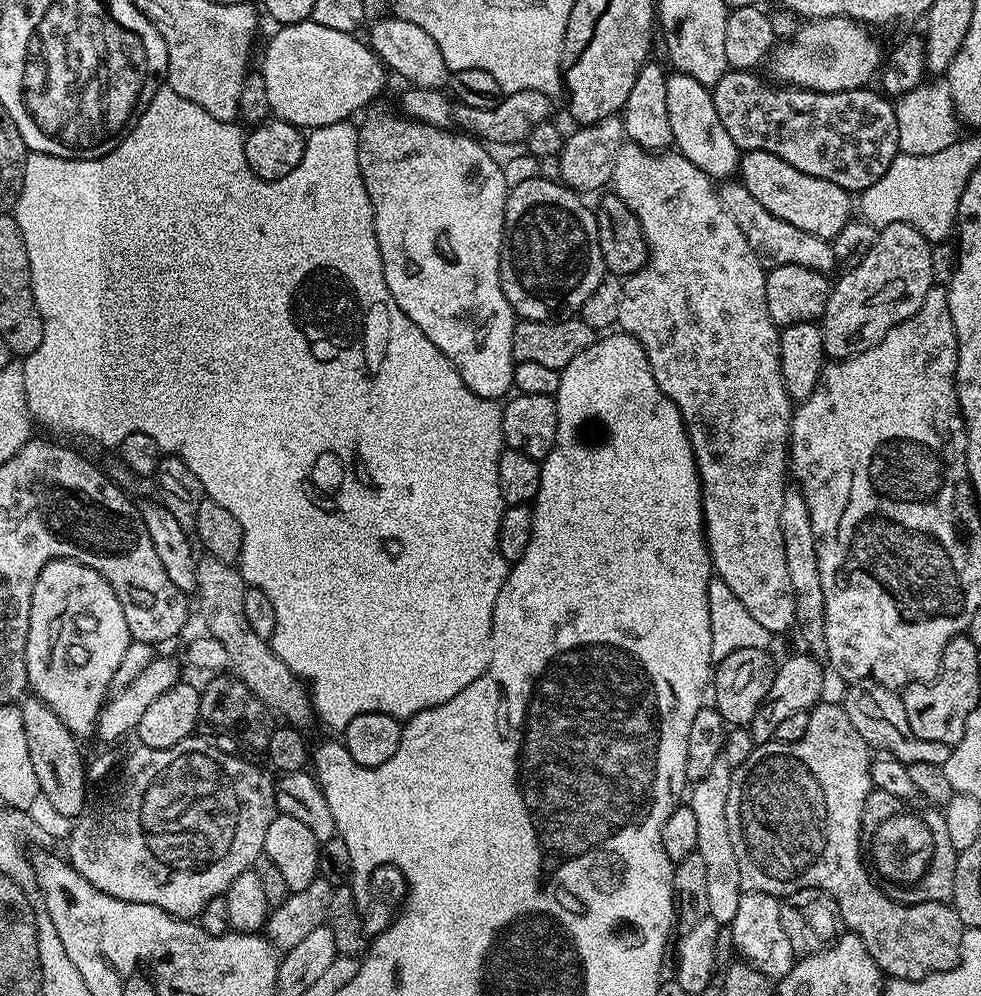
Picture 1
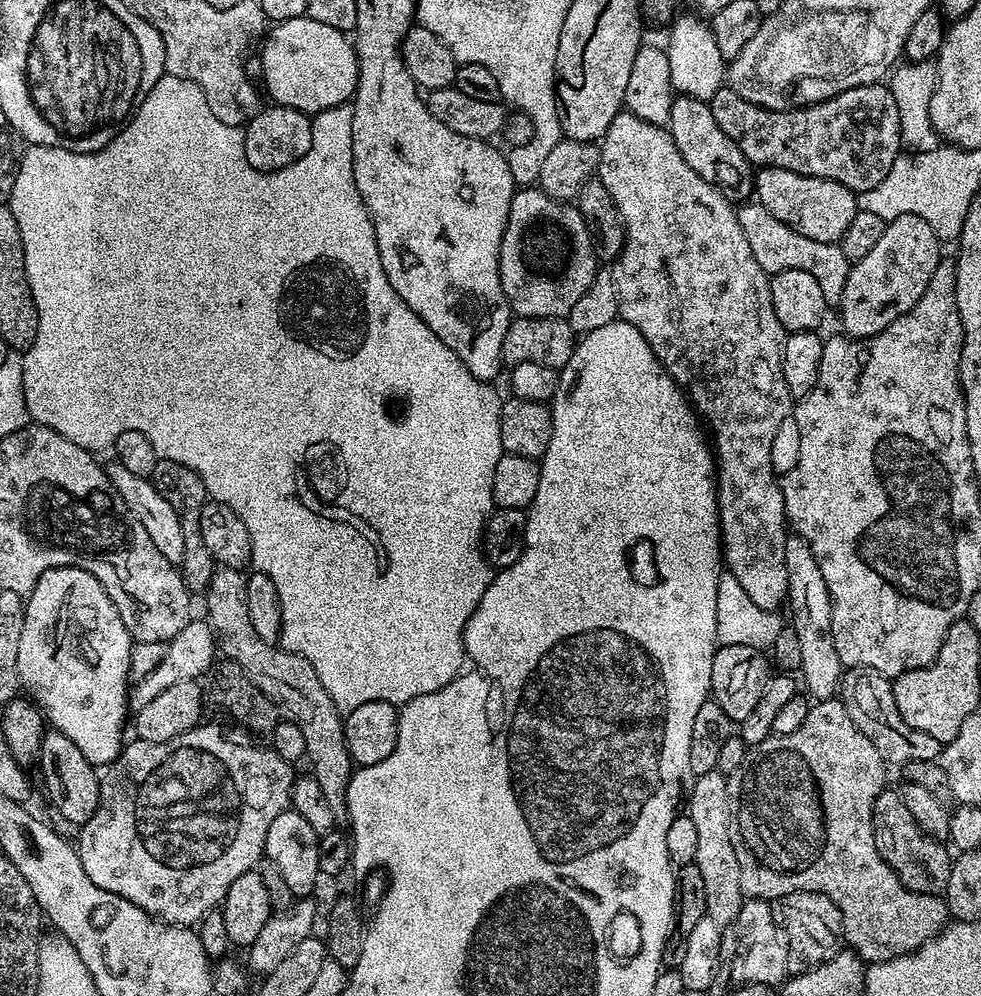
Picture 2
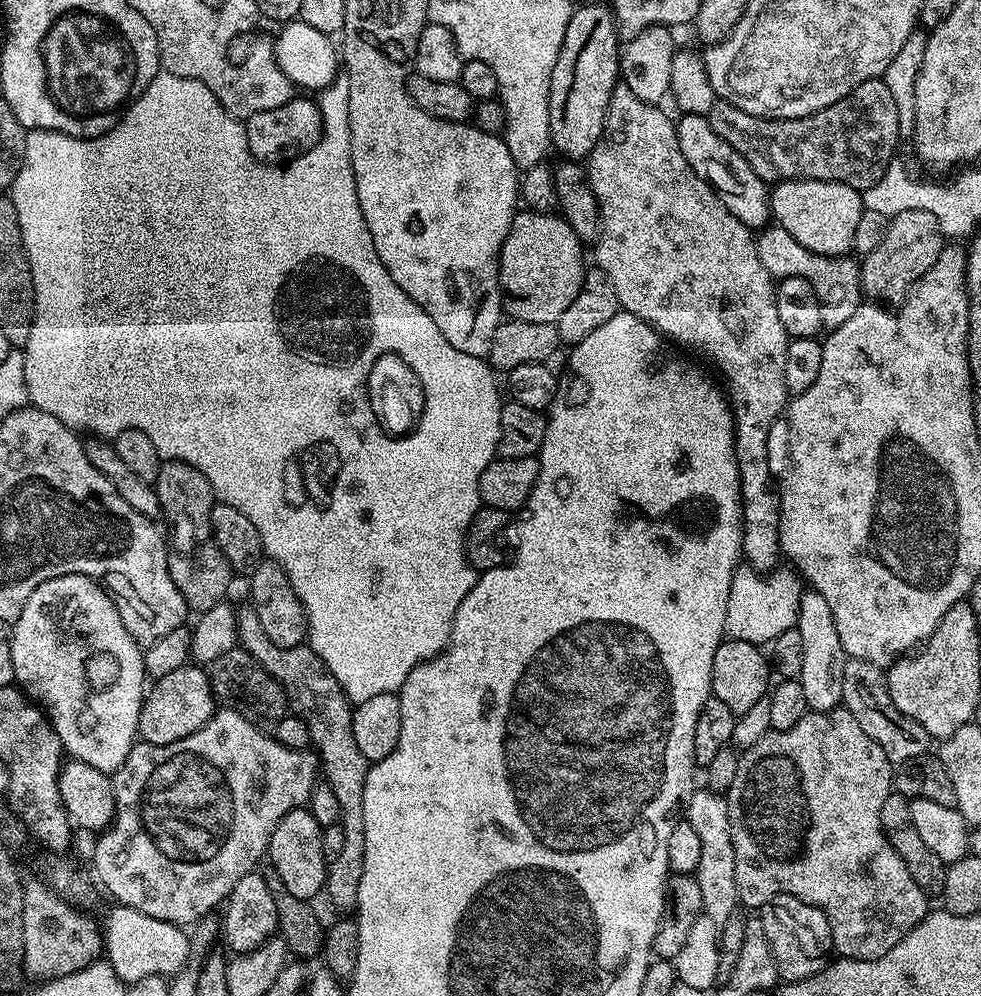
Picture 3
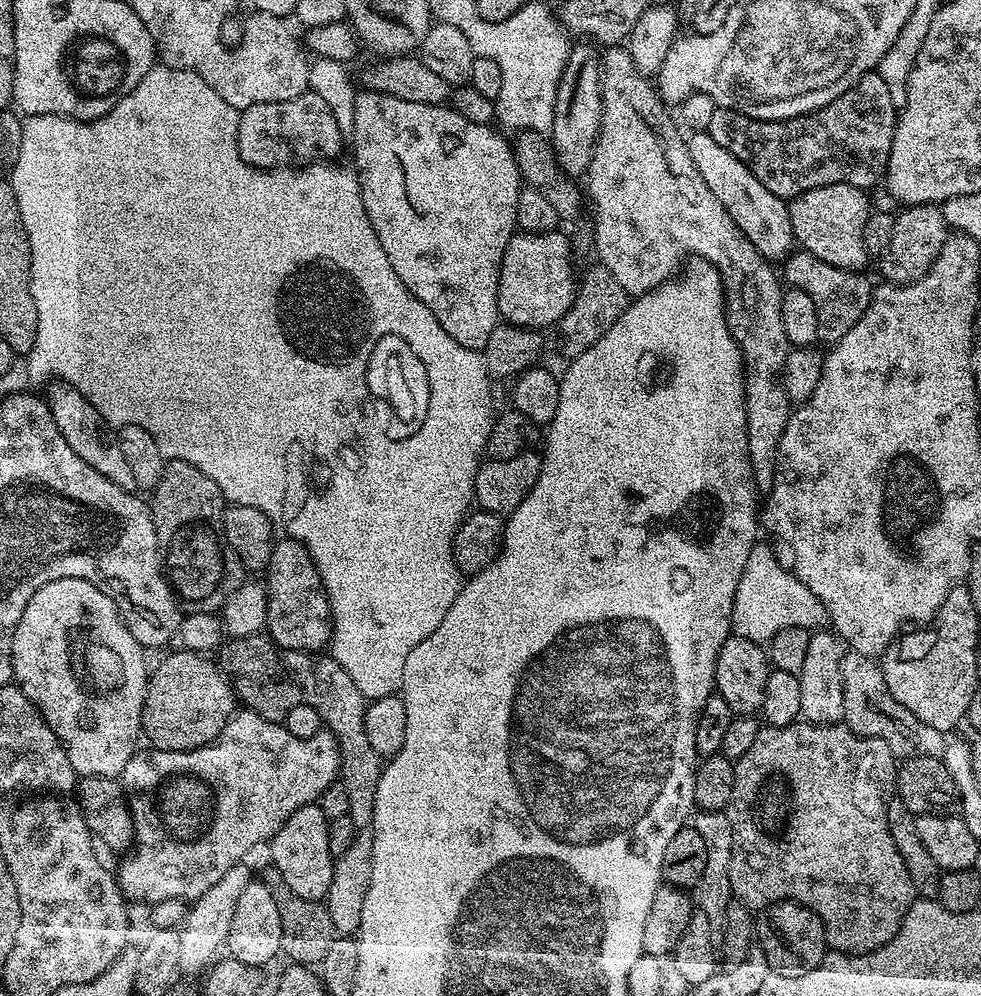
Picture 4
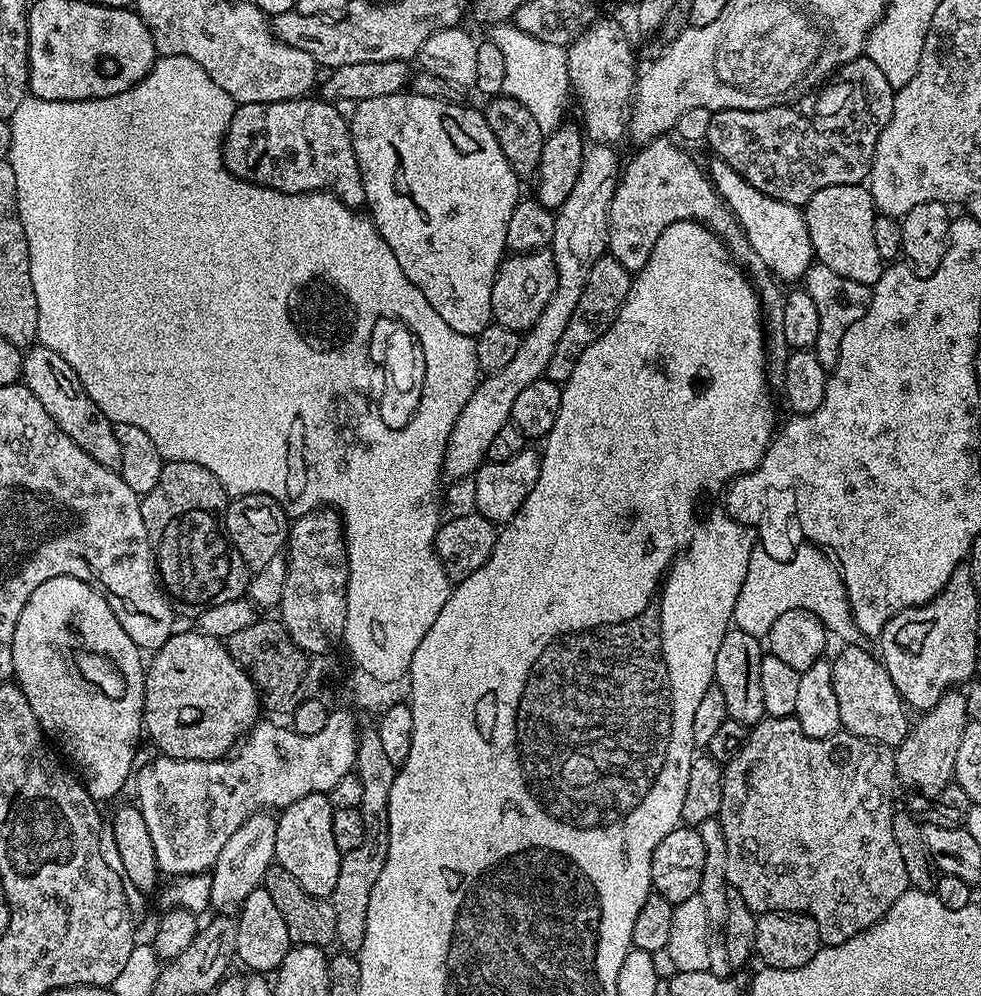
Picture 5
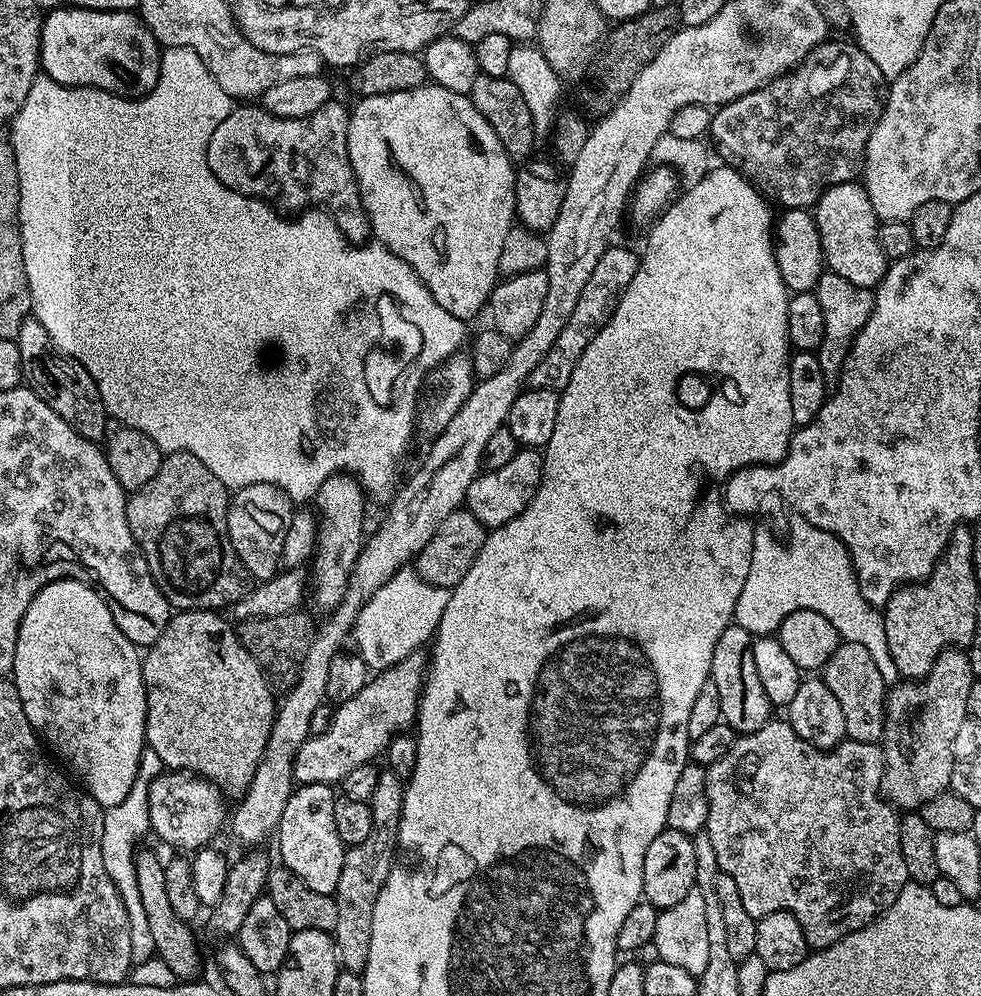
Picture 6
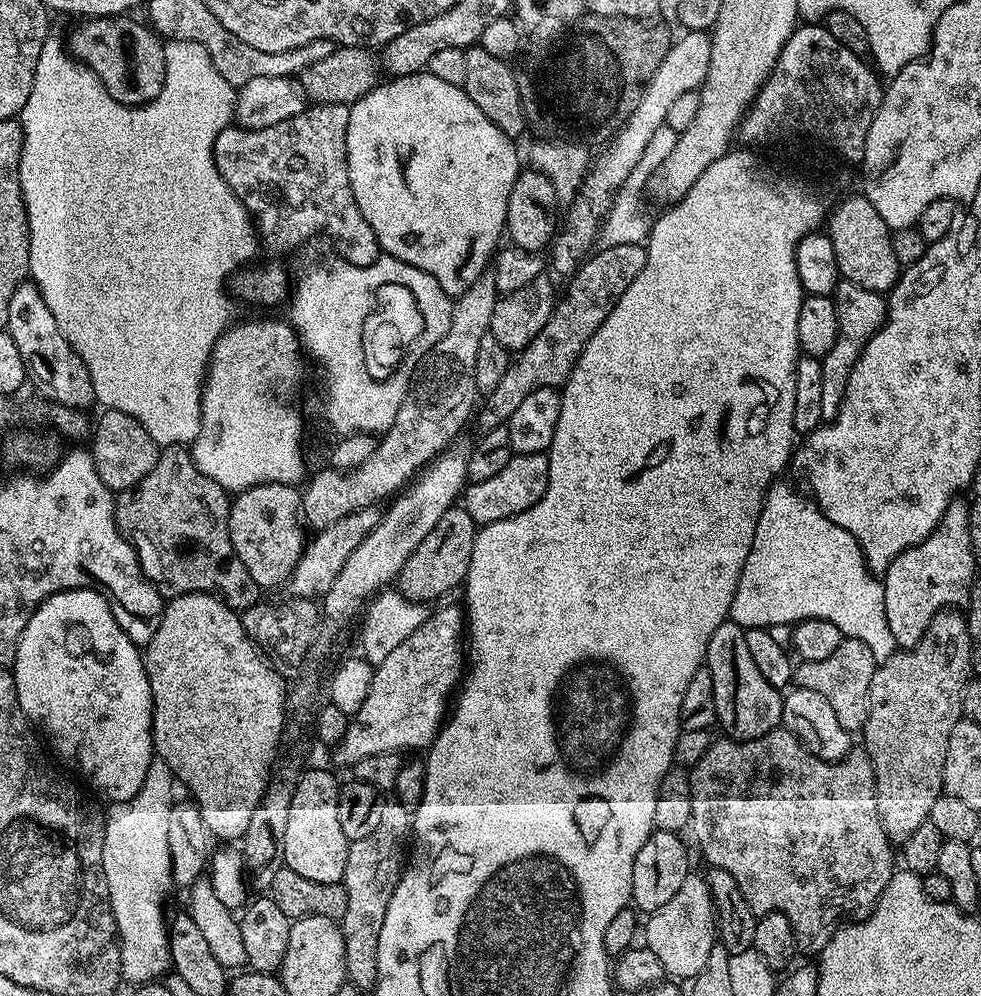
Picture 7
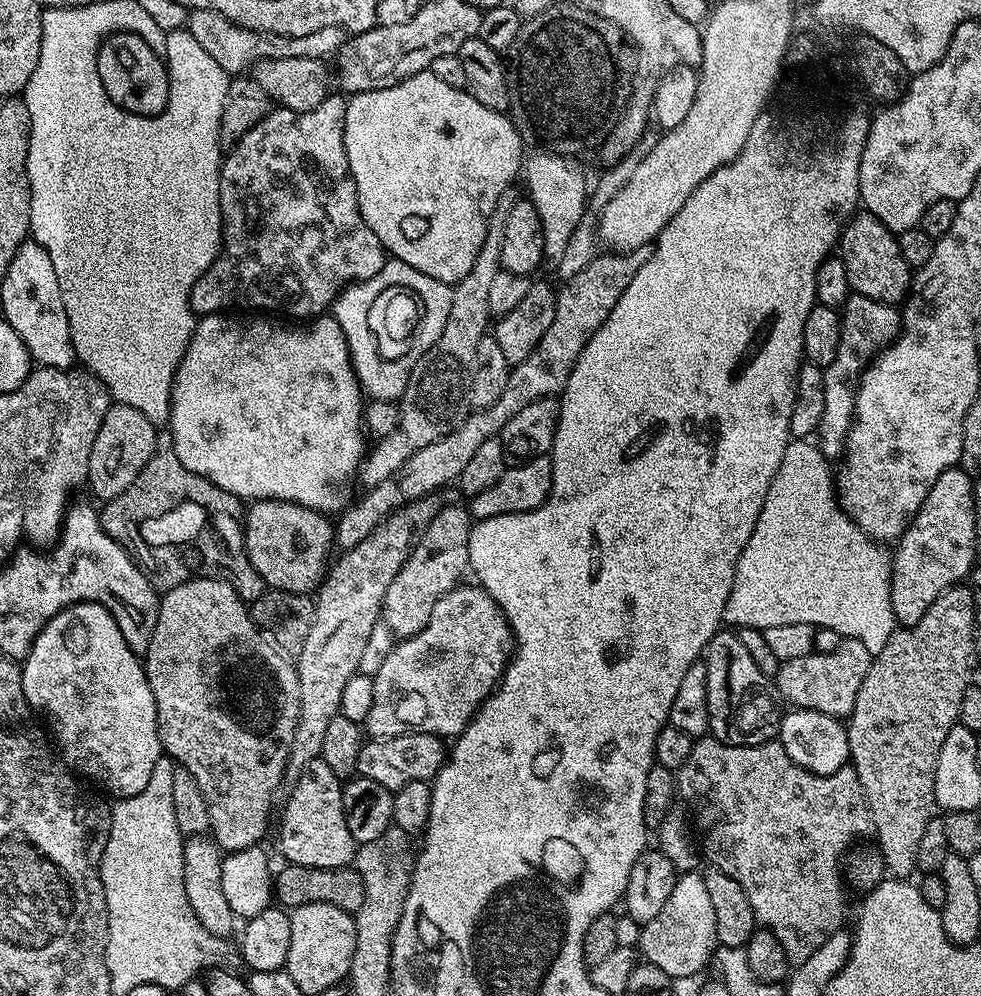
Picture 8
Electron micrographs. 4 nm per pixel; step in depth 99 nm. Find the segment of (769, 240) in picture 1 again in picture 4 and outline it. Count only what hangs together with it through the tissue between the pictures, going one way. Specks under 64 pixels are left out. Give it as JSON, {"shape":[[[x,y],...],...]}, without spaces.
{"shape":[[[803,250],[793,251],[783,261],[782,267],[784,267],[784,272],[782,268],[782,280],[785,285],[798,290],[806,290],[806,294],[810,294],[814,307],[818,310],[818,341],[821,345],[837,344],[842,338],[842,334],[847,334],[853,328],[854,322],[858,322],[858,318],[862,318],[862,314],[866,314],[872,301],[874,288],[873,285],[868,285],[868,280],[864,274],[842,270],[838,266],[830,266],[830,262],[822,262],[822,258],[814,258],[814,254]]]}

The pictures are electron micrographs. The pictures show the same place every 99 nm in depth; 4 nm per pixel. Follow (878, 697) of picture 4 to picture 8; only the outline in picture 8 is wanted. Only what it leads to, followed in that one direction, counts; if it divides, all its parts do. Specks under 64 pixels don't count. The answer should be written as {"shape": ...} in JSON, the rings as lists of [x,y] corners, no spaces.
{"shape":[[[841,639],[838,646],[829,653],[822,653],[813,650],[802,658],[791,658],[791,660],[781,663],[774,677],[774,683],[781,701],[787,702],[792,708],[805,708],[806,710],[818,710],[827,716],[837,718],[847,718],[852,715],[854,702],[858,698],[858,690],[862,690],[862,678],[866,678],[866,670],[870,670],[873,653],[862,646],[862,642]]]}

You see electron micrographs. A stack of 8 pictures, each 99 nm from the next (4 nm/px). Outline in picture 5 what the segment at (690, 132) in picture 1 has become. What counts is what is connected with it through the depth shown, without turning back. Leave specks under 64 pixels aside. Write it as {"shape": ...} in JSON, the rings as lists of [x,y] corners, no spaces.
{"shape":[[[713,159],[710,179],[716,185],[716,193],[724,199],[728,209],[732,211],[744,236],[750,242],[754,254],[762,258],[764,267],[777,281],[803,281],[814,263],[810,230],[806,230],[806,218],[797,205],[778,202],[778,198],[770,198],[762,194],[762,190],[754,190],[738,170],[734,170],[726,162]]]}

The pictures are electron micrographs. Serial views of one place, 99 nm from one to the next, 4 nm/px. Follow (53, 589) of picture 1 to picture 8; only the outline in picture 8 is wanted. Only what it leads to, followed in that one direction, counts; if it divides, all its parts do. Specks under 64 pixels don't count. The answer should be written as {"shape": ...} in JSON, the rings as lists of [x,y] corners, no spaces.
{"shape":[[[72,604],[69,608],[64,608],[36,635],[36,641],[32,643],[32,648],[22,661],[22,690],[26,694],[26,702],[31,706],[33,713],[48,715],[47,727],[52,727],[51,735],[54,737],[55,747],[58,749],[58,756],[61,761],[73,773],[79,774],[85,781],[93,780],[96,784],[101,784],[108,792],[113,792],[113,797],[123,798],[138,794],[138,790],[146,787],[146,782],[150,782],[150,773],[154,771],[154,762],[162,755],[160,739],[158,738],[158,722],[156,721],[156,703],[154,694],[150,690],[148,675],[144,672],[144,665],[141,657],[126,646],[126,638],[122,638],[122,630],[118,630],[118,622],[100,604]]]}

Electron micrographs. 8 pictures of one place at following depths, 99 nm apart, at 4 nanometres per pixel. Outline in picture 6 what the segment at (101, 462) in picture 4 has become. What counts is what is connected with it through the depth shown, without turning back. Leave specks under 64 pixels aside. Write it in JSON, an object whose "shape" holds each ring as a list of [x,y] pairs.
{"shape":[[[34,318],[26,319],[15,338],[18,354],[22,354],[23,379],[62,422],[66,422],[82,438],[103,441],[104,433],[110,423],[110,417],[104,410],[104,403],[98,394],[98,386],[94,378],[76,360],[71,360],[64,352],[59,352],[46,334],[46,326]]]}

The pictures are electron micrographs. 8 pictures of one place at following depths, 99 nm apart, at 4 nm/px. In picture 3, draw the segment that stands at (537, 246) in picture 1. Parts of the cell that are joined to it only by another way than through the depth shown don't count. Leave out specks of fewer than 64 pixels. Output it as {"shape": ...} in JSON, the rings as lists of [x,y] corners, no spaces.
{"shape":[[[517,211],[500,251],[500,290],[505,313],[522,322],[555,324],[578,298],[586,271],[585,245],[564,217],[552,212]]]}

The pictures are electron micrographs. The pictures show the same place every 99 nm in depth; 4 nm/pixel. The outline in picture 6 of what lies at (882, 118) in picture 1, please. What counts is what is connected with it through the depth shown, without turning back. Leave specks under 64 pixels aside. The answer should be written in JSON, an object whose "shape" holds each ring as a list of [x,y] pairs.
{"shape":[[[833,39],[831,42],[825,43],[823,46],[811,52],[800,67],[795,69],[791,74],[772,81],[765,88],[754,90],[750,94],[746,94],[742,98],[732,100],[728,104],[721,104],[712,113],[712,127],[710,129],[710,144],[716,152],[721,156],[723,163],[729,168],[733,168],[735,172],[740,172],[749,180],[758,191],[764,193],[769,201],[775,202],[781,209],[803,208],[811,209],[819,200],[820,196],[830,186],[838,186],[855,181],[857,177],[864,171],[864,155],[866,154],[866,146],[870,142],[870,134],[874,130],[874,126],[878,122],[878,118],[884,109],[884,102],[888,98],[889,85],[886,83],[882,70],[878,70],[878,66],[874,66],[874,62],[870,62],[870,58],[860,49],[855,42],[843,44],[842,41]]]}

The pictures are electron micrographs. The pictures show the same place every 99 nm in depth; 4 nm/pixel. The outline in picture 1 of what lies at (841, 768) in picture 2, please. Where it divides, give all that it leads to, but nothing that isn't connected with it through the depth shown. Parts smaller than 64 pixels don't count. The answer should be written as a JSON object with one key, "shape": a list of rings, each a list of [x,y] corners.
{"shape":[[[821,702],[817,704],[808,712],[806,734],[802,734],[802,738],[798,738],[798,742],[782,742],[775,738],[767,740],[764,744],[756,745],[756,749],[750,754],[750,758],[746,758],[746,762],[742,762],[742,766],[732,769],[730,798],[726,798],[726,822],[730,825],[730,842],[734,842],[734,858],[738,858],[740,886],[744,892],[761,892],[783,898],[803,888],[822,890],[836,899],[843,927],[847,931],[853,932],[858,938],[862,938],[862,942],[866,942],[866,950],[870,950],[870,958],[874,958],[874,962],[880,967],[880,971],[884,973],[885,977],[893,980],[921,980],[932,972],[950,970],[960,962],[960,947],[962,946],[962,934],[965,927],[951,903],[900,904],[896,900],[892,900],[882,891],[881,885],[877,883],[873,873],[866,867],[866,860],[862,855],[862,829],[864,827],[862,814],[866,806],[866,798],[874,791],[870,778],[870,766],[873,759],[874,756],[868,747],[868,743],[864,741],[862,734],[858,734],[858,730],[854,730],[850,718],[846,718],[843,703],[827,704],[827,702]]]}

